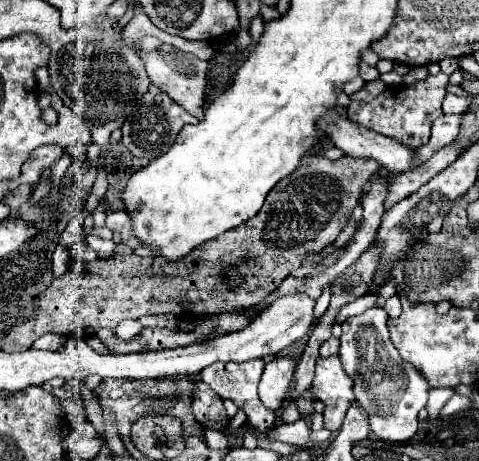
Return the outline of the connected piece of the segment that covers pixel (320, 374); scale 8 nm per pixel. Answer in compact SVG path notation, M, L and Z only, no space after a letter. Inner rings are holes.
M340 357L316 361L316 377L312 381L312 393L326 405L324 427L336 433L344 421L348 405L352 403L352 377L344 371Z

